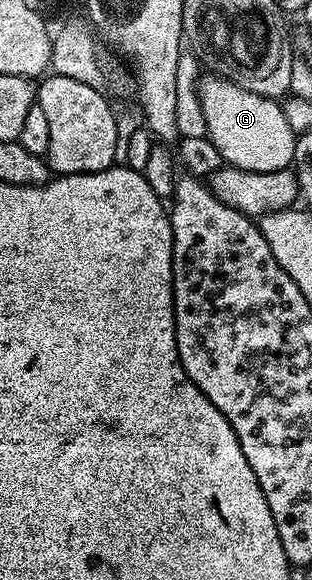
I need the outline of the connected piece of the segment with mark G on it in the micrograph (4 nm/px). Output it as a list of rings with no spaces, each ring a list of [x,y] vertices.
[[[206,75],[198,85],[198,105],[202,108],[205,136],[215,145],[227,166],[248,172],[274,172],[294,160],[296,132],[285,118],[277,100],[241,89],[223,77]]]

